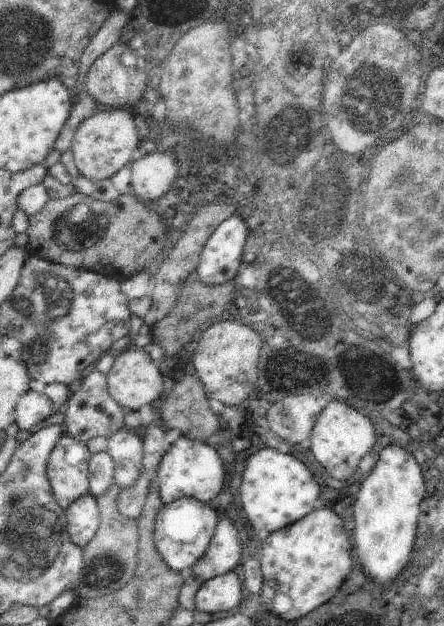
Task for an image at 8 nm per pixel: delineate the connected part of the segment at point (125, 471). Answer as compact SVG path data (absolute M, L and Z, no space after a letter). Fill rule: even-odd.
M120 429L107 440L107 452L114 462L114 482L121 489L131 488L141 478L145 456L141 435Z

